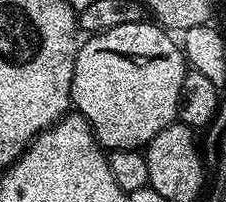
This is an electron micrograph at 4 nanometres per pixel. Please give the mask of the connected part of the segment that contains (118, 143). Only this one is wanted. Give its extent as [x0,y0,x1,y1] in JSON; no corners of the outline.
[71,20,185,151]

